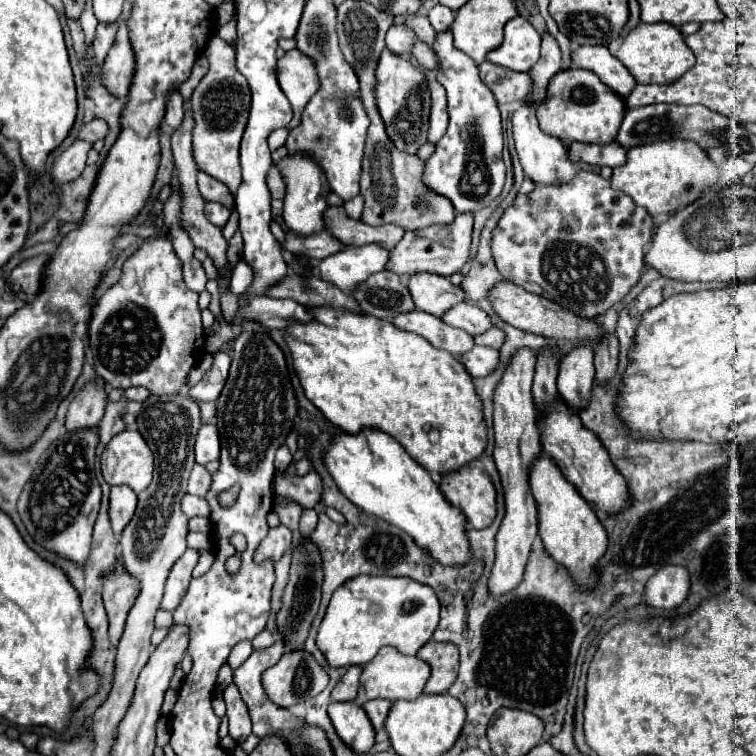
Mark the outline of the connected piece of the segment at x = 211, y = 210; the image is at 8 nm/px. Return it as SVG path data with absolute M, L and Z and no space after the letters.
M205 202L205 216L211 224L217 224L219 228L223 228L227 224L229 210L217 202Z

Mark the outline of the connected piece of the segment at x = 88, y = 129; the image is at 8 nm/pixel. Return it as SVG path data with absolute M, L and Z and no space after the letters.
M95 118L95 120L91 120L89 124L85 124L85 126L81 128L81 132L79 132L77 138L85 138L85 140L89 140L89 142L97 142L97 140L105 140L107 134L109 134L107 122L101 120L101 118Z

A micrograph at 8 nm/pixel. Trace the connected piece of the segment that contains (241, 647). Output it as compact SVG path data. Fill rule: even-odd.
M251 642L237 644L237 648L233 648L233 652L229 654L229 660L227 660L227 664L231 666L231 670L237 670L241 666L241 662L245 662L251 656L251 652L253 652Z

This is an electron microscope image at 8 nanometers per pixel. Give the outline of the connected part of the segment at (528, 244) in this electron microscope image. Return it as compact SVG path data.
M579 170L569 184L535 188L529 196L519 194L493 230L491 248L495 264L505 280L531 294L555 300L577 316L595 318L615 302L623 300L623 296L639 282L643 254L651 240L653 226L653 218L629 196L613 190L609 180L599 174Z

